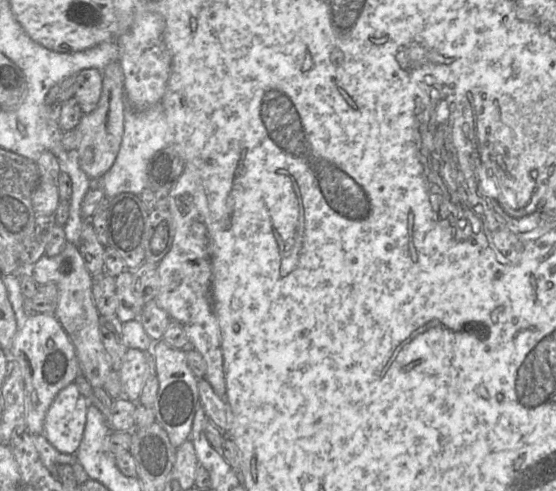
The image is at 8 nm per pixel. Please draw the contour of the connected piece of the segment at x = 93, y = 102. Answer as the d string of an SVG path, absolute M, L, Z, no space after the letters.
M87 68L76 75L74 97L83 114L89 114L97 107L101 93L102 71L96 68Z

